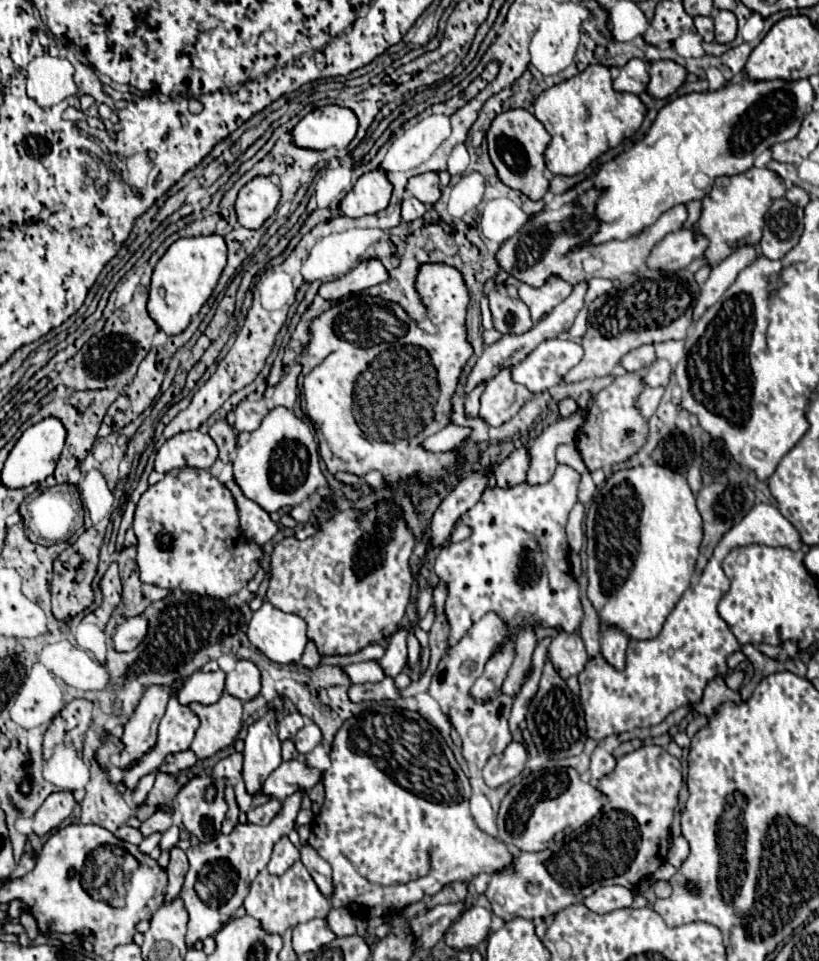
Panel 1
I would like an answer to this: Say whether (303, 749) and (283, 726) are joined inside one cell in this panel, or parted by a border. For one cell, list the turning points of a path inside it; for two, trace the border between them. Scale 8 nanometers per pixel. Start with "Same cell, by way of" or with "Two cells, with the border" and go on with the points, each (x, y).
Two cells, with the border (292, 739), (295, 737), (295, 734), (297, 734), (297, 732), (299, 732), (299, 730), (303, 728), (307, 720)

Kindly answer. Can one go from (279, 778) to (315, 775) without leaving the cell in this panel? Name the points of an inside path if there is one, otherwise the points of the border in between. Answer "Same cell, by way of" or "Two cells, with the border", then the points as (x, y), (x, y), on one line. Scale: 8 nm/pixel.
Same cell, by way of (297, 777)

